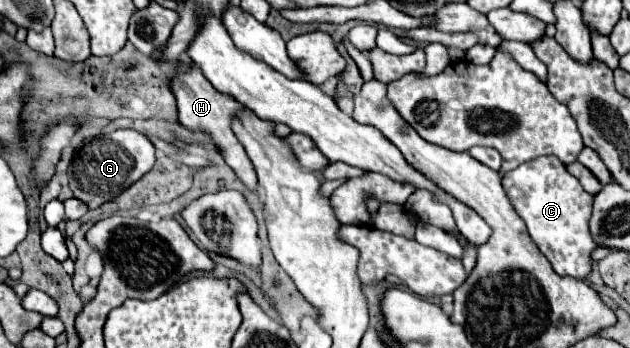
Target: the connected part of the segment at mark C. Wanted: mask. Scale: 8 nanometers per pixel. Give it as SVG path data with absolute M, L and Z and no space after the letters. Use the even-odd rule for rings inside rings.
M545 155L519 165L509 173L501 173L501 181L515 211L525 221L531 239L549 259L559 275L585 279L591 273L591 253L597 249L589 231L589 215L593 211L593 195L585 193L581 183L569 175L567 167L555 157Z

